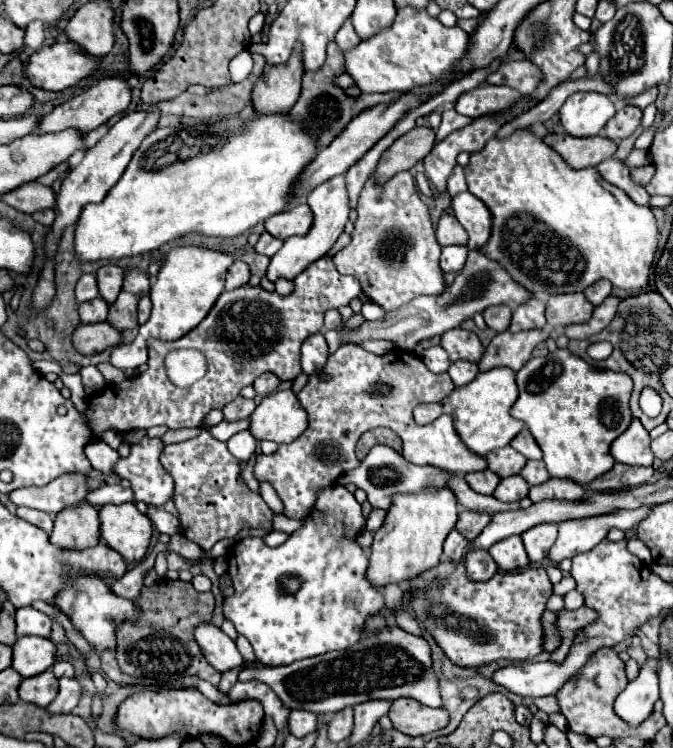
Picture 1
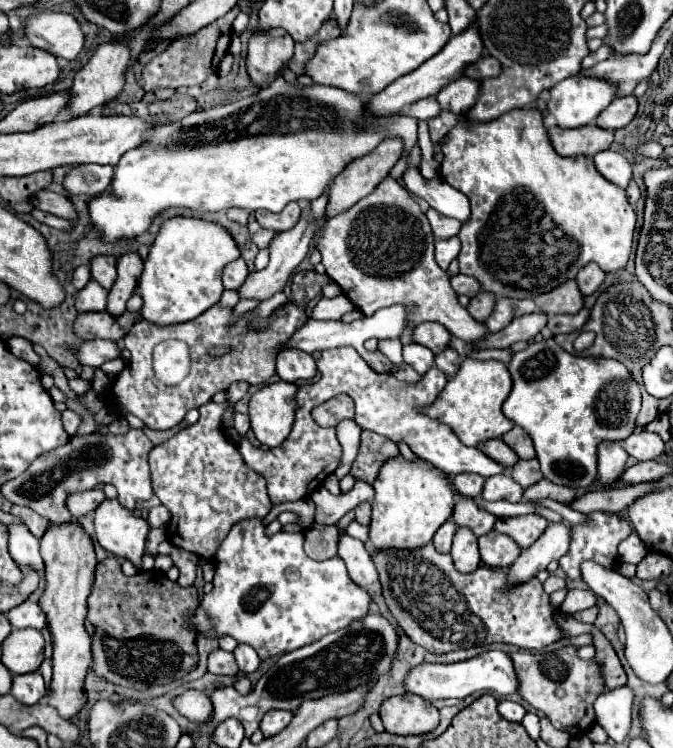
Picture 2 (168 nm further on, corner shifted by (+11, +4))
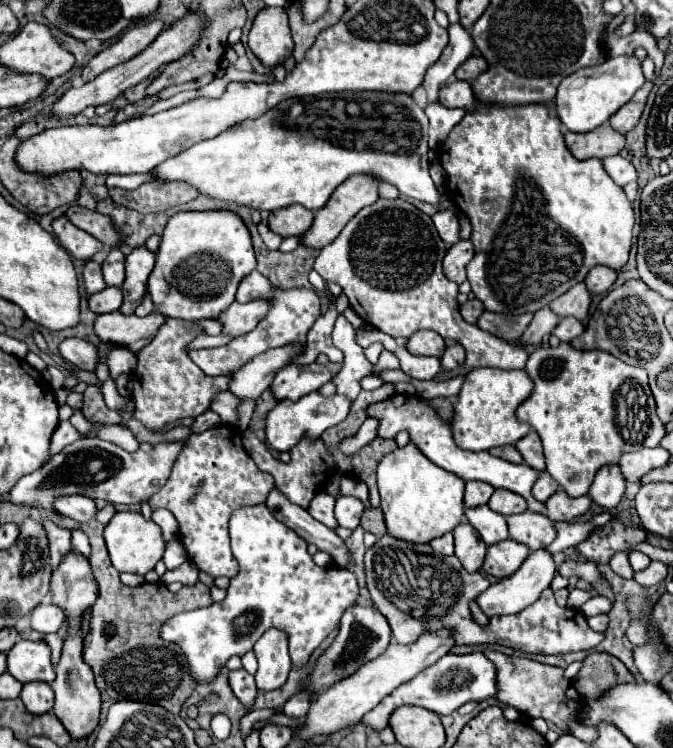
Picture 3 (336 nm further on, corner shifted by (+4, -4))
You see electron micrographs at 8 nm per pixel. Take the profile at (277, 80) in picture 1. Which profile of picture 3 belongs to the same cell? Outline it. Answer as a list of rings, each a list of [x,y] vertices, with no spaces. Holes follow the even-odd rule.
[[[266,6],[258,12],[248,36],[248,46],[262,66],[270,70],[292,56],[294,42],[290,38],[290,26],[284,8]]]

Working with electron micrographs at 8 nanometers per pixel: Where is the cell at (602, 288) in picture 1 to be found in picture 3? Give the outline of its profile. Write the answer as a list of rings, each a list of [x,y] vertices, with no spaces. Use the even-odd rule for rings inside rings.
[[[596,266],[592,272],[588,272],[584,284],[590,294],[604,294],[612,288],[614,280],[616,280],[614,270],[608,270],[606,266]]]

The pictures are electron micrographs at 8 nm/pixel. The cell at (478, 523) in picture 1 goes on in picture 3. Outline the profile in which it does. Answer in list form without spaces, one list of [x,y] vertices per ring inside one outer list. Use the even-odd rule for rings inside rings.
[[[476,506],[476,508],[466,508],[464,510],[468,522],[478,530],[480,538],[486,544],[496,544],[508,538],[508,526],[506,518],[502,514],[492,512],[488,506]]]

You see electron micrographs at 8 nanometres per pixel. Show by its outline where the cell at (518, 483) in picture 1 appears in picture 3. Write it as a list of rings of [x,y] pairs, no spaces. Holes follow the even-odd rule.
[[[496,490],[488,502],[488,506],[498,512],[498,514],[504,514],[504,516],[510,516],[510,514],[522,514],[526,512],[526,500],[516,494],[516,492],[510,492],[510,490]]]

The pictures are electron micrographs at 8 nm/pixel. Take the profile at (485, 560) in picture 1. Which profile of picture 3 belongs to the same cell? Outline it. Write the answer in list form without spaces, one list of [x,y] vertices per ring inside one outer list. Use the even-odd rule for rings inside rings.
[[[464,520],[460,526],[454,528],[454,540],[456,540],[456,558],[462,562],[462,566],[468,572],[478,572],[482,568],[484,556],[486,556],[486,544],[476,534],[476,530]]]

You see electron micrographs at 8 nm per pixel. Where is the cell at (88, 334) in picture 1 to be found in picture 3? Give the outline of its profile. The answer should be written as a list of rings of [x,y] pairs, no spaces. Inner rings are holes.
[[[120,312],[100,314],[94,322],[94,332],[102,342],[128,346],[128,350],[138,352],[144,348],[154,336],[160,324],[164,322],[164,316],[158,312],[152,312],[144,318],[138,316],[124,316]]]

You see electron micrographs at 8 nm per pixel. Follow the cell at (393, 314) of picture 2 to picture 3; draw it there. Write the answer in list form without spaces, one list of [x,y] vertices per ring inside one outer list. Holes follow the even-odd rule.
[[[294,342],[252,358],[252,362],[244,364],[240,370],[236,370],[236,374],[232,374],[230,392],[242,400],[256,400],[272,384],[274,374],[302,356],[304,350],[306,346]]]

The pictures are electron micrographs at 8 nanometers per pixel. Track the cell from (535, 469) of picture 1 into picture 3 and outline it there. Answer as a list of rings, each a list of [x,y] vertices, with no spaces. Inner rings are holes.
[[[542,470],[540,476],[538,476],[538,480],[532,486],[532,496],[536,500],[540,500],[540,502],[546,502],[556,490],[558,490],[558,482],[546,470]]]

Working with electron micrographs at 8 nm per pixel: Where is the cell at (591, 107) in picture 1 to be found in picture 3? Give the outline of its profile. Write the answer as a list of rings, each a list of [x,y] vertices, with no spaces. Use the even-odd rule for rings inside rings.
[[[616,56],[600,66],[578,70],[576,74],[564,78],[558,86],[556,94],[558,118],[570,132],[590,132],[598,126],[604,126],[610,120],[610,116],[644,86],[644,82],[646,80],[640,62],[636,62],[634,56]]]

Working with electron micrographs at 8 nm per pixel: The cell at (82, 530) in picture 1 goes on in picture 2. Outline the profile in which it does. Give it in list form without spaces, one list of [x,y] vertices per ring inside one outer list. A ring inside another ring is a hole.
[[[75,522],[51,524],[41,538],[41,556],[45,562],[45,590],[39,596],[39,606],[47,614],[47,628],[53,636],[53,678],[43,702],[57,708],[61,718],[71,720],[87,702],[83,682],[91,666],[91,638],[83,622],[97,558],[91,538]]]

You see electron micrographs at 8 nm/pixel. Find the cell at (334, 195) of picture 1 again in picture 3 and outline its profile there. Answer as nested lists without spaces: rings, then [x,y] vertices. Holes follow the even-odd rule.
[[[260,298],[260,300],[250,300],[250,302],[232,302],[226,314],[222,314],[218,320],[224,324],[224,334],[230,336],[242,336],[250,330],[256,328],[256,324],[268,314],[272,308],[272,300]]]

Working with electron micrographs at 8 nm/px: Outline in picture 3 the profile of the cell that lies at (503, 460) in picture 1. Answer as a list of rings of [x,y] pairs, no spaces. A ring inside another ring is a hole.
[[[500,446],[500,448],[492,448],[492,450],[488,450],[492,456],[498,456],[498,458],[502,458],[502,460],[508,460],[508,462],[512,462],[512,464],[522,464],[524,460],[522,460],[522,456],[520,456],[520,452],[514,448],[514,446]]]

